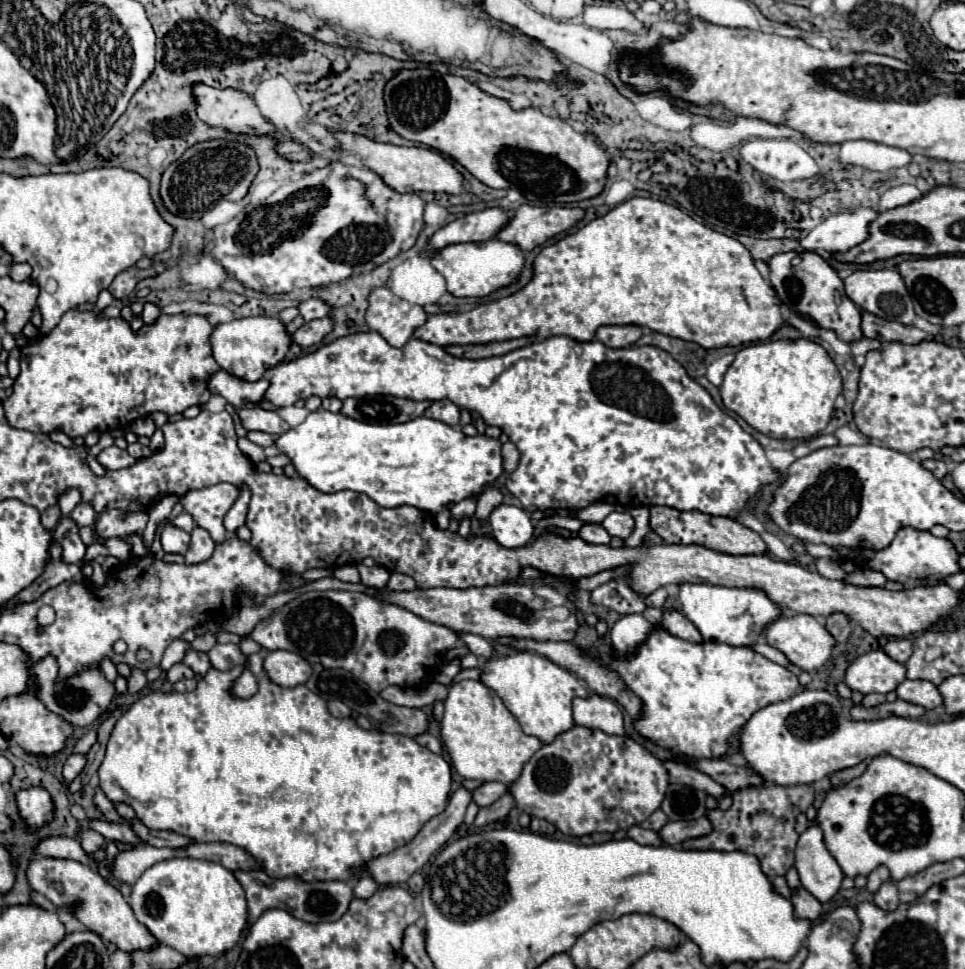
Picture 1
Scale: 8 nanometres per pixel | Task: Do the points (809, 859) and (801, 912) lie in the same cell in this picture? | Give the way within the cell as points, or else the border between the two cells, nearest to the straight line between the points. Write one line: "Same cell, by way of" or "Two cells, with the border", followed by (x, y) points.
Two cells, with the border (801, 885), (803, 886), (803, 889), (808, 890), (810, 894), (813, 894), (821, 903), (825, 905)

